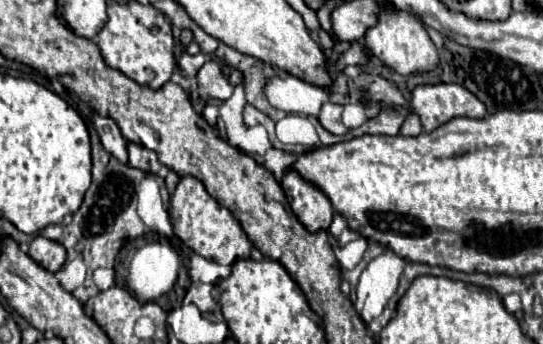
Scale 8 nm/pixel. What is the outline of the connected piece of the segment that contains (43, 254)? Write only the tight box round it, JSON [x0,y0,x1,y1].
[29,236,67,272]

